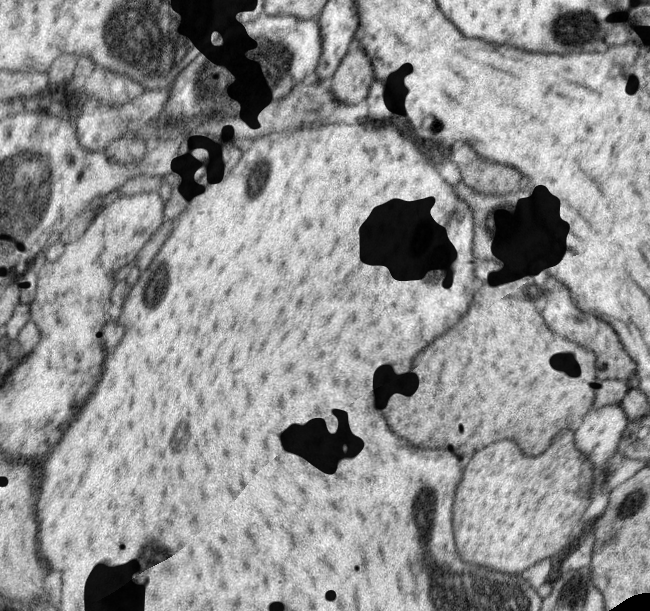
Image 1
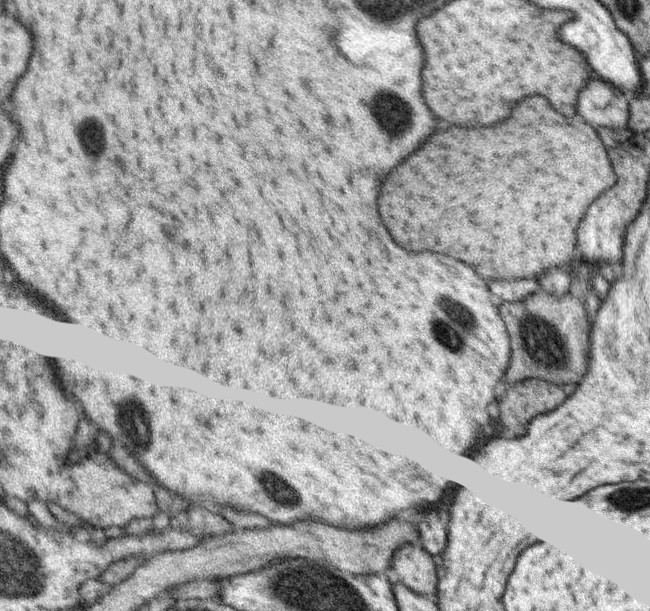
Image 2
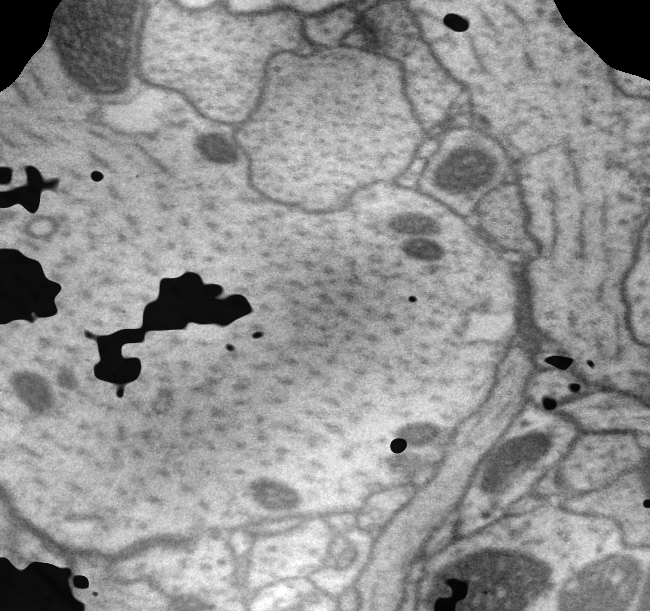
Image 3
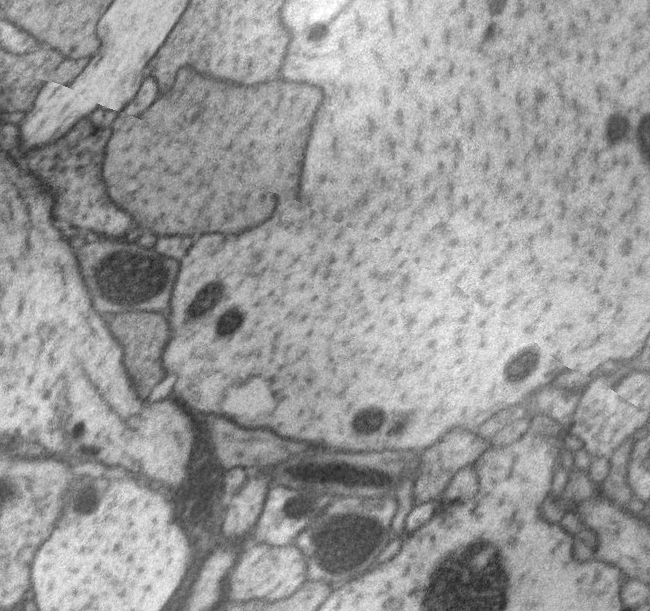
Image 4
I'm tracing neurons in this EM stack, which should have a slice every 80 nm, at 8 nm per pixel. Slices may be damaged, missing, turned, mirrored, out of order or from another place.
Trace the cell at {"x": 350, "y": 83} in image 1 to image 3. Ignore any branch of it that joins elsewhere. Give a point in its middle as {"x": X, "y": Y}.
{"x": 550, "y": 386}

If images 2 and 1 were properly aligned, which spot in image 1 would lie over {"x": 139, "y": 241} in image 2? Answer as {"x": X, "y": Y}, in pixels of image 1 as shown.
{"x": 155, "y": 421}

